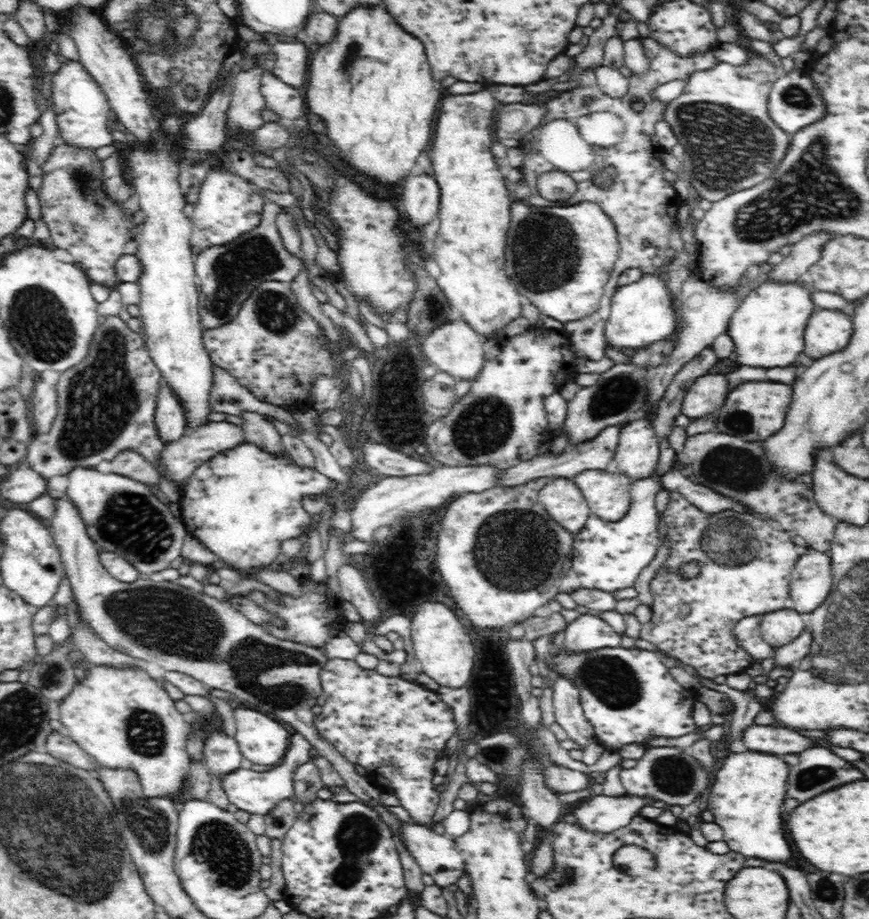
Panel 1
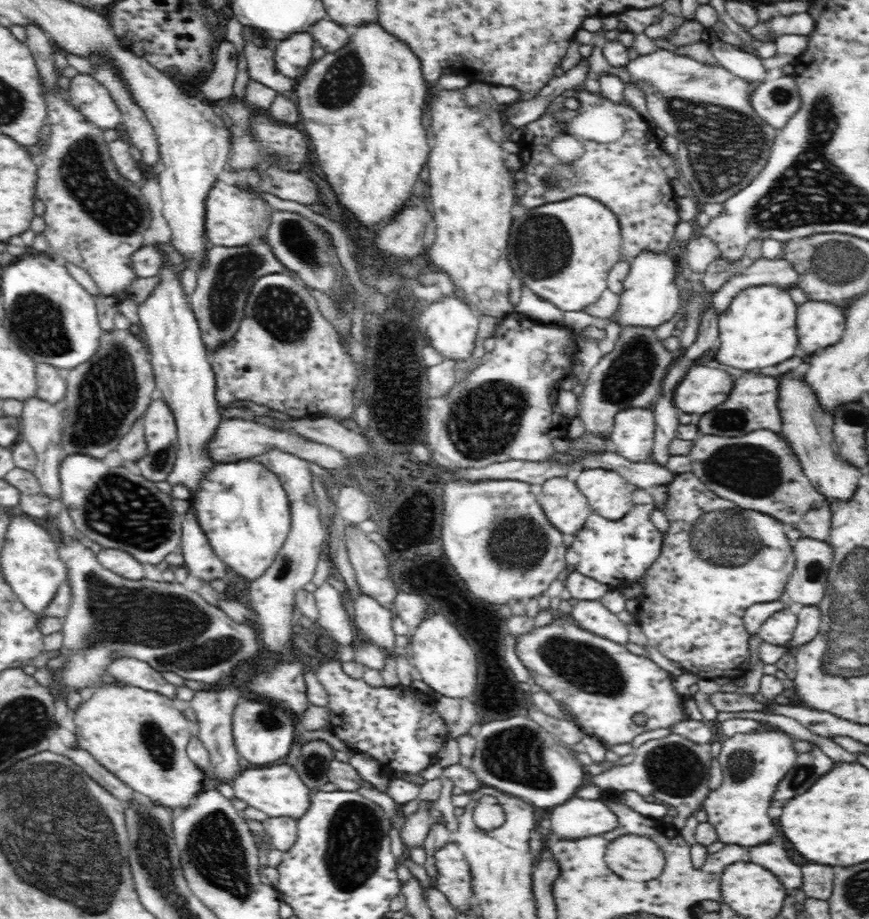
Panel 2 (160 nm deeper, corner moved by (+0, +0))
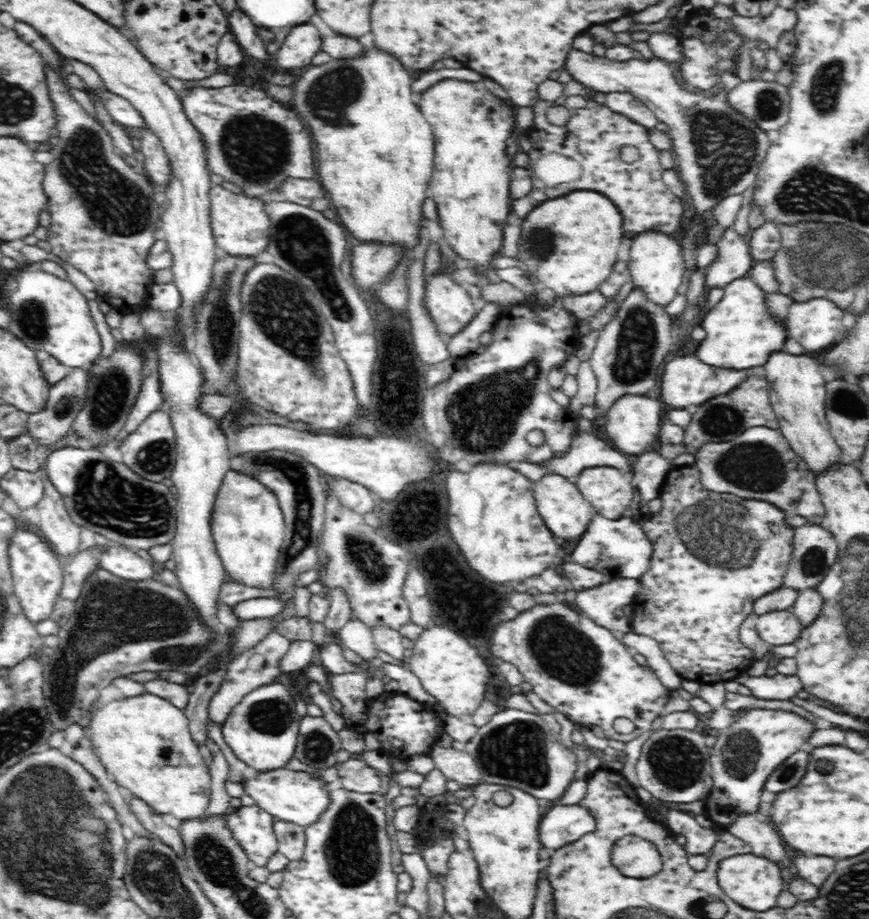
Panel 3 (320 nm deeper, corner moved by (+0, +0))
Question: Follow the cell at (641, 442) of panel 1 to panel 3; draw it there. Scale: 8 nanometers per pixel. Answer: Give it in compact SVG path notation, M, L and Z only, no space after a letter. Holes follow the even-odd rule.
M626 394L618 398L612 404L612 407L608 408L602 422L604 423L604 434L608 434L608 438L612 438L616 449L628 452L628 454L640 455L646 452L657 440L657 434L663 421L662 400L648 396Z

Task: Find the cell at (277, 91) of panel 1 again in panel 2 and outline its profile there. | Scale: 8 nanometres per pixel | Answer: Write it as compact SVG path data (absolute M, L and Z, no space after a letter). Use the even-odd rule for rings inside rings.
M245 41L243 53L252 80L266 85L268 89L278 91L278 95L283 95L284 92L291 91L296 86L296 79L289 78L277 69L274 60L275 52L270 48Z

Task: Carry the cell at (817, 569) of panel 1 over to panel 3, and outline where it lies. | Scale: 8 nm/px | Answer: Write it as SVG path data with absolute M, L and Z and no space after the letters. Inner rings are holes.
M806 523L794 529L793 554L783 577L783 585L806 590L822 584L831 572L839 547L824 526Z

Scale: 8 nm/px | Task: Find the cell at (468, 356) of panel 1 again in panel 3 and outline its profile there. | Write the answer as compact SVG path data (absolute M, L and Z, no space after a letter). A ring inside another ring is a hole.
M443 272L425 277L424 306L436 322L437 329L448 336L462 331L474 319L478 309L465 285Z

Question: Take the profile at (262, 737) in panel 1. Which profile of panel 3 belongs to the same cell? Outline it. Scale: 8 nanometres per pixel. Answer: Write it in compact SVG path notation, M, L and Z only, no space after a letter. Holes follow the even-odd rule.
M274 682L252 690L242 698L230 712L228 718L222 722L223 739L236 757L259 772L286 767L289 760L294 758L299 734L301 716L296 711L293 691L284 682Z

